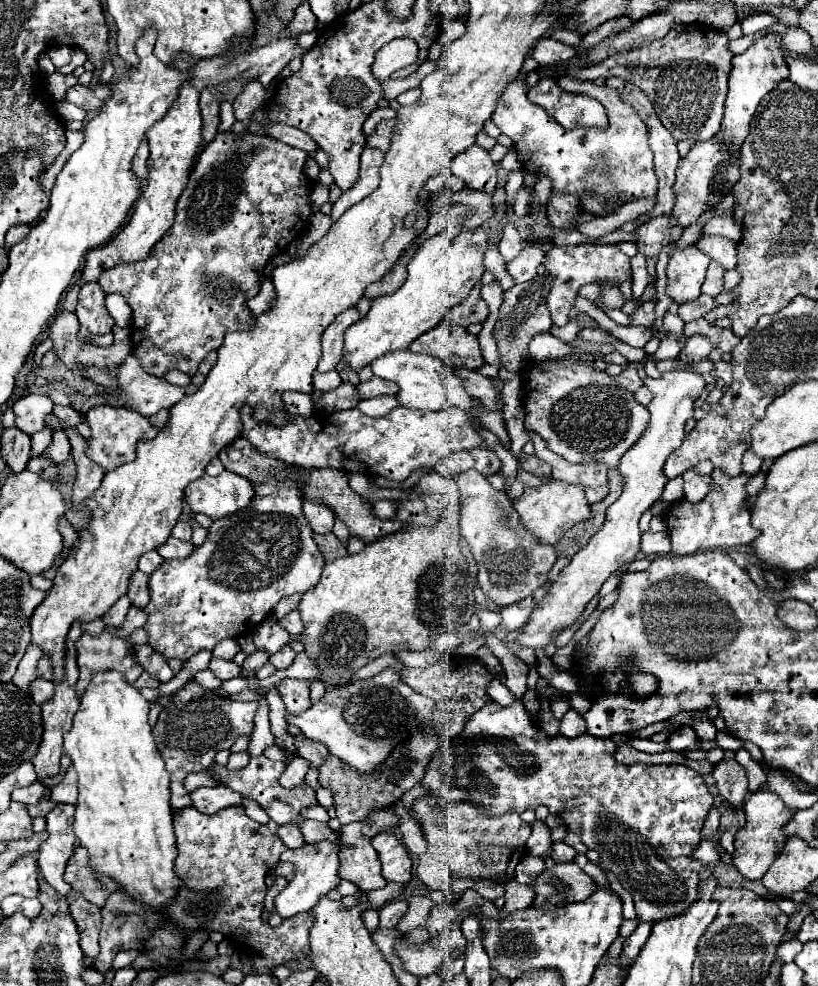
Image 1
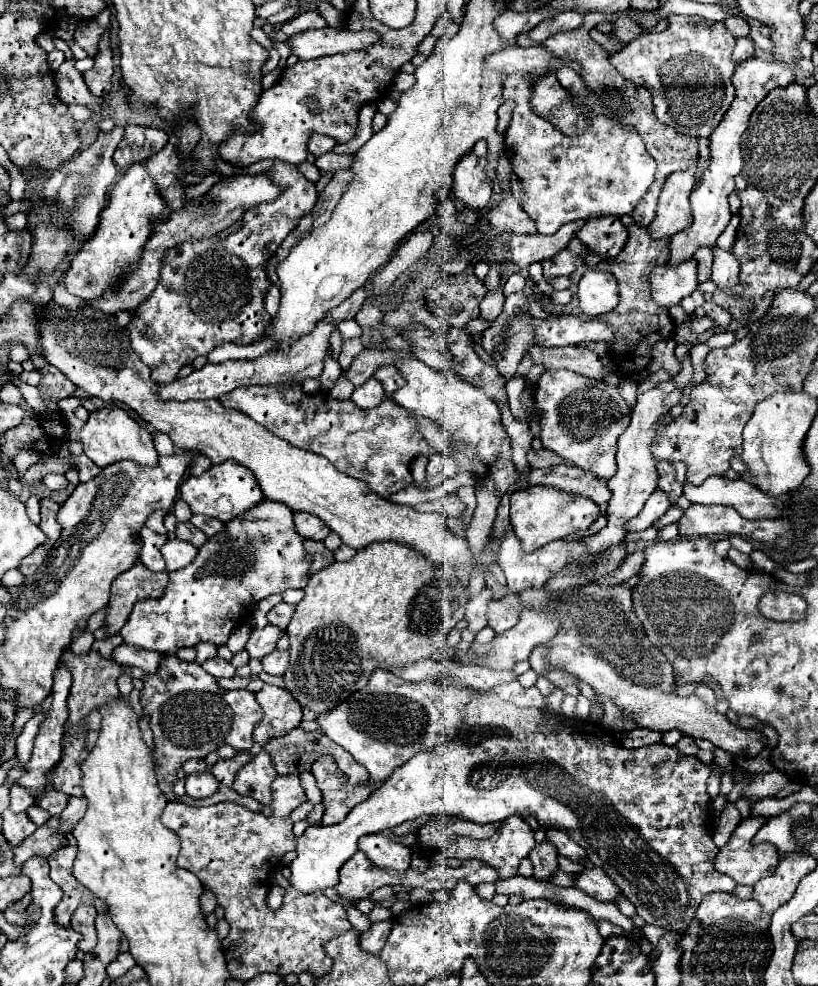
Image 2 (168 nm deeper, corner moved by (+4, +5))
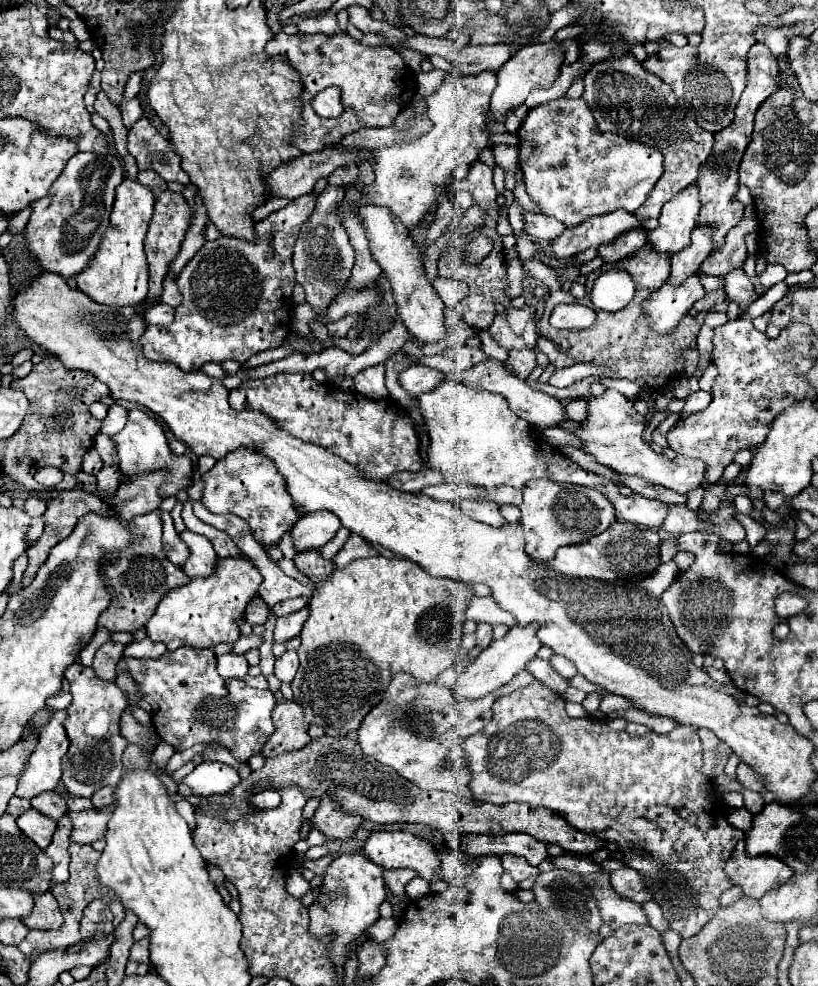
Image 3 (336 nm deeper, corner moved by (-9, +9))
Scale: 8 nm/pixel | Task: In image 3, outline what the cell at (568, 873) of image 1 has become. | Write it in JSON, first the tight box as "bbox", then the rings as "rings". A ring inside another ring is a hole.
{"bbox":[610,867,652,903],"rings":[[[622,867],[614,873],[610,873],[610,885],[618,895],[622,895],[630,901],[636,901],[636,903],[650,901],[650,897],[652,897],[652,893],[642,885],[642,877],[630,867]]]}

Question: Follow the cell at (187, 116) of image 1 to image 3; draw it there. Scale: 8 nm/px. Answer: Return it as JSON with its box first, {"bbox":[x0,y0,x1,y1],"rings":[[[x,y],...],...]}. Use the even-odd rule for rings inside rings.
{"bbox":[78,179,154,305],"rings":[[[124,179],[116,191],[114,209],[110,213],[110,227],[90,261],[90,265],[78,273],[78,289],[96,303],[106,305],[138,305],[148,295],[148,257],[144,251],[144,237],[152,219],[154,193],[140,181]]]}

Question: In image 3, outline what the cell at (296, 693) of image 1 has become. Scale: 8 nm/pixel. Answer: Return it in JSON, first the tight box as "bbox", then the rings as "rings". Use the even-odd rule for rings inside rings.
{"bbox":[262,699,312,757],"rings":[[[278,699],[272,719],[274,719],[276,731],[268,737],[262,749],[264,757],[280,755],[284,751],[294,751],[310,743],[312,737],[308,735],[308,723],[304,719],[302,707],[296,701]]]}

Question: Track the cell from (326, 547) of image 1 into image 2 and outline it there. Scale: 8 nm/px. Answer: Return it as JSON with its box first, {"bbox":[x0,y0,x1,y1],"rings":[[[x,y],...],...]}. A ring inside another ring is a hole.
{"bbox":[303,539,335,575],"rings":[[[305,539],[305,541],[303,541],[303,547],[305,547],[305,551],[307,551],[309,557],[311,557],[311,565],[309,565],[309,573],[311,573],[311,575],[317,573],[317,571],[323,569],[323,567],[329,567],[331,563],[335,563],[333,551],[325,549],[325,545],[323,545],[321,541],[309,541],[309,539]]]}

